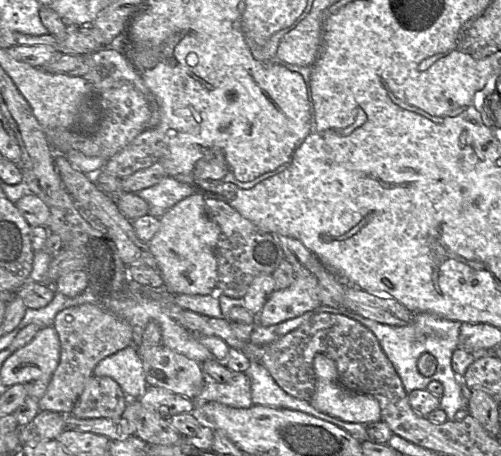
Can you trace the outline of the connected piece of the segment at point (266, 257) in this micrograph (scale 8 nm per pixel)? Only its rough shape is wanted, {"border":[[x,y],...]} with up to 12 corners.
{"border":[[206,197],[220,228],[217,293],[241,300],[284,259],[274,235],[224,199]]}

